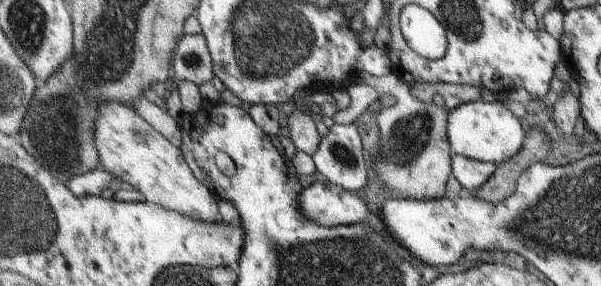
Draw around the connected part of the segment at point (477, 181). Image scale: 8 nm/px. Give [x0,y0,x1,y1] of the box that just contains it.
[451,153,498,193]

